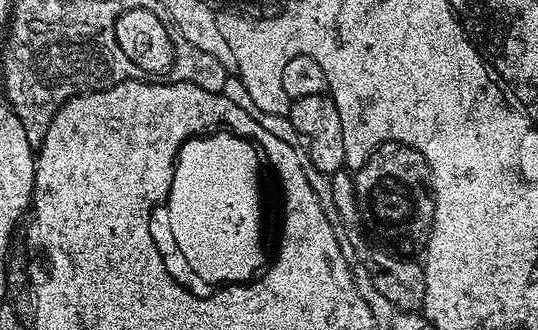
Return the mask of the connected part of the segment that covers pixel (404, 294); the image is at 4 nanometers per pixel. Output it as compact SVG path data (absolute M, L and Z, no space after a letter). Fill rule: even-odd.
M340 170L331 176L333 206L337 206L342 231L349 234L349 242L353 242L357 258L361 258L365 270L369 270L369 278L373 282L377 294L389 298L389 302L393 302L393 306L397 306L401 310L419 312L425 302L423 264L419 262L414 264L416 262L414 259L404 258L398 254L392 254L382 247L379 247L379 249L367 244L368 237L365 235L364 225L359 218L359 205L355 203L355 181L350 175L346 176L345 173L346 171ZM363 232L365 237L363 237Z

